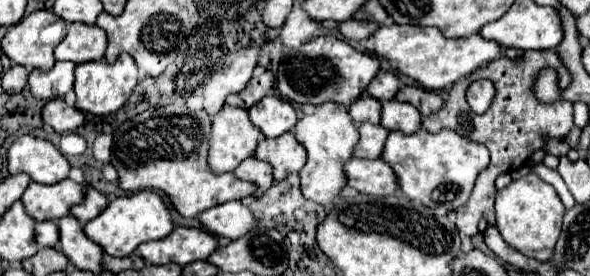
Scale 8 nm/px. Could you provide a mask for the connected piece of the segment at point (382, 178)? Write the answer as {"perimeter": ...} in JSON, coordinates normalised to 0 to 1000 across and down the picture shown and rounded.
{"perimeter":[[[595,572],[595,587],[588,587],[588,659],[625,710],[659,710],[676,688],[673,638],[649,580]]]}

